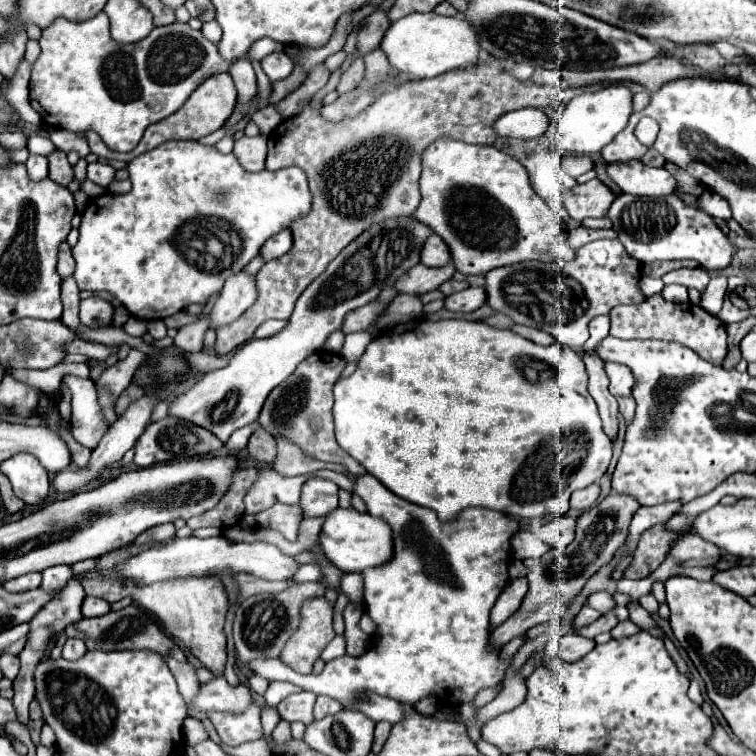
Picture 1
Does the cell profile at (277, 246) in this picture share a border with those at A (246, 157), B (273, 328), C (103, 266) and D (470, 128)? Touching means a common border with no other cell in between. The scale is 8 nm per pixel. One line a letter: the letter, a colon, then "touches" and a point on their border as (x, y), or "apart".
A: apart
B: apart
C: touches (271, 237)
D: touches (288, 250)

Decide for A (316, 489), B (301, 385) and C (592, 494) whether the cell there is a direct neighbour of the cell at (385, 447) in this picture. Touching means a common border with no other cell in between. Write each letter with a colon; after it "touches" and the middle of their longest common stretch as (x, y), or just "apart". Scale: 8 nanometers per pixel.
A: apart
B: touches (334, 432)
C: touches (576, 490)

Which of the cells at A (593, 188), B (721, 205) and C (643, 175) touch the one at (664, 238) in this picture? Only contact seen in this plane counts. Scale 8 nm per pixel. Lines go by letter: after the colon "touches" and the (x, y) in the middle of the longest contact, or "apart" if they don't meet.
A: touches (610, 205)
B: touches (706, 213)
C: touches (663, 196)

